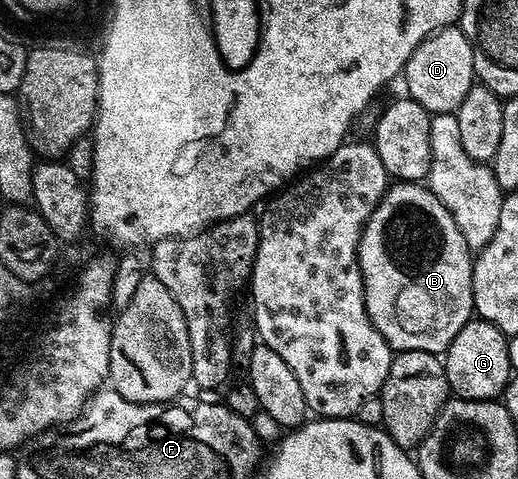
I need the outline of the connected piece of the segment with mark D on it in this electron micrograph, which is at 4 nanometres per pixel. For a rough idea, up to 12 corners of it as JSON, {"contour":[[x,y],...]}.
{"contour":[[460,27],[415,47],[404,92],[430,115],[456,113],[475,83]]}

